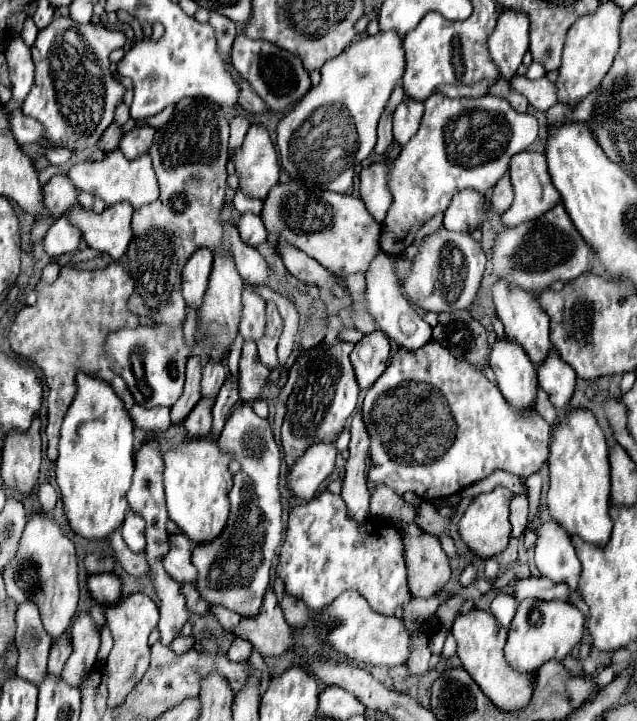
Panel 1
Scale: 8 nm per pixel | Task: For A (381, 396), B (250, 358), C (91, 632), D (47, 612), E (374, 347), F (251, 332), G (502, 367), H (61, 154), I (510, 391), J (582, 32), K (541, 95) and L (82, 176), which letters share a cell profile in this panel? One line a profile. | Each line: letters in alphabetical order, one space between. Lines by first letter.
A
B
C
D
E
F
G I
H
J
K
L

